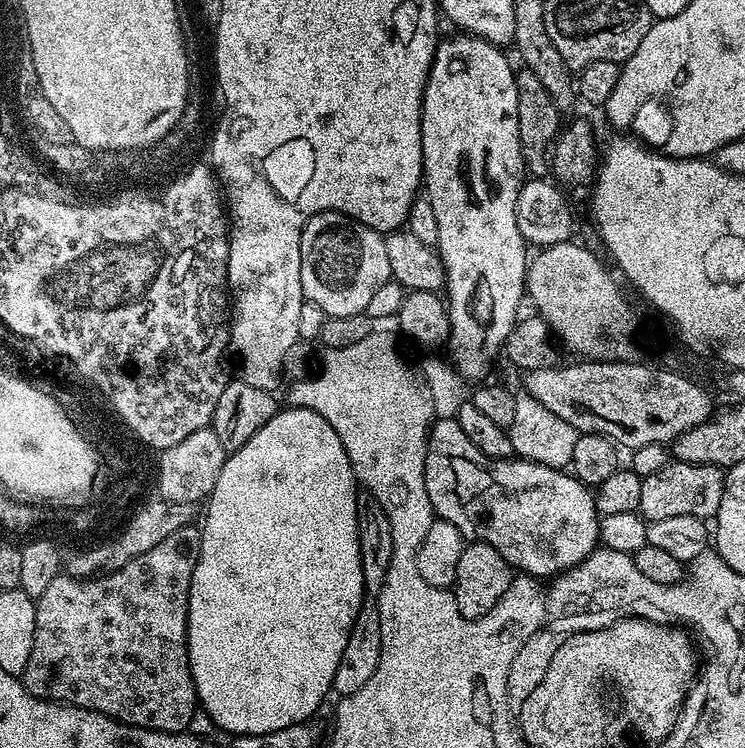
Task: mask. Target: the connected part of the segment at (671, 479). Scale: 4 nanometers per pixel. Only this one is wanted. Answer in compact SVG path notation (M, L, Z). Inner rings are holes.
M669 462L657 473L643 477L642 502L638 511L648 522L662 518L678 518L678 514L701 518L715 517L719 503L722 502L724 477L725 469L709 464Z

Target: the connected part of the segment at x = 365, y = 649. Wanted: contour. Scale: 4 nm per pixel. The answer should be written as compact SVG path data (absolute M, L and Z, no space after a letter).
M362 492L356 497L356 509L359 518L359 550L362 554L362 572L365 596L359 607L358 617L351 627L350 638L347 639L346 649L342 652L342 659L335 670L332 683L335 695L349 696L366 686L367 679L374 674L378 666L382 648L381 614L378 612L377 594L381 592L382 582L385 581L389 569L390 557L393 554L393 535L390 533L390 522L385 511L371 495Z

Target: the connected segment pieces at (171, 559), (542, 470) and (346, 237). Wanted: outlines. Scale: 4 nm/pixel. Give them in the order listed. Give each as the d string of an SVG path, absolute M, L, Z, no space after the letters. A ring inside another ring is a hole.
M189 526L182 530L174 530L174 534L170 534L170 538L165 538L163 542L158 542L158 546L154 546L154 550L146 550L146 554L142 554L138 558L134 558L130 562L126 562L126 566L122 566L117 572L110 572L106 576L98 576L87 580L77 580L74 576L62 574L58 578L54 578L54 582L50 582L50 587L46 589L36 602L36 629L34 630L34 646L30 650L30 662L26 662L26 670L22 677L24 688L30 694L34 694L43 700L55 700L57 704L67 704L73 708L88 708L92 712L100 712L104 716L112 716L116 720L121 720L124 724L131 724L134 728L149 728L155 732L182 732L189 727L188 723L195 718L196 712L198 716L198 701L196 699L196 687L194 686L194 678L190 674L190 662L188 661L188 591L190 590L190 582L194 574L194 566L200 560L200 528Z
M455 418L437 419L433 423L428 437L424 477L433 513L450 522L450 526L458 526L465 541L494 546L517 573L533 578L567 573L600 544L601 515L596 511L596 497L589 485L577 480L571 471L536 464L532 460L491 460L470 442L470 438L466 438L466 434L462 434L462 426Z
M323 212L306 222L300 235L302 290L305 301L319 306L325 317L367 313L370 298L391 274L384 236L370 226L340 212Z

